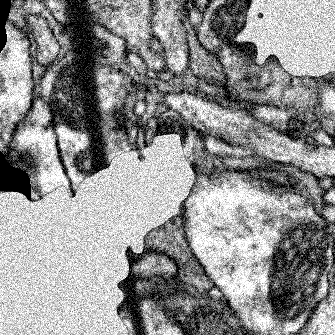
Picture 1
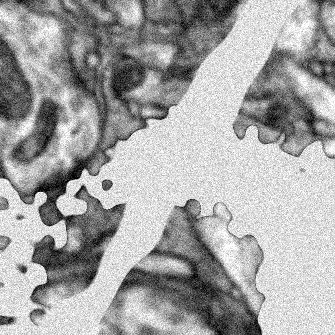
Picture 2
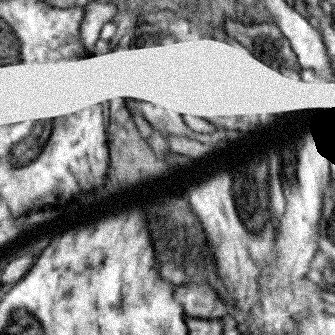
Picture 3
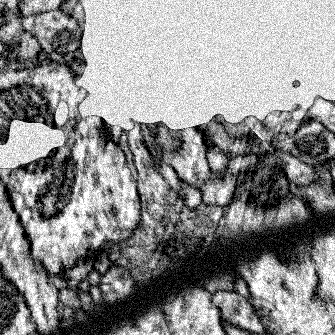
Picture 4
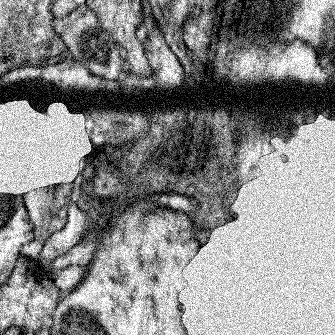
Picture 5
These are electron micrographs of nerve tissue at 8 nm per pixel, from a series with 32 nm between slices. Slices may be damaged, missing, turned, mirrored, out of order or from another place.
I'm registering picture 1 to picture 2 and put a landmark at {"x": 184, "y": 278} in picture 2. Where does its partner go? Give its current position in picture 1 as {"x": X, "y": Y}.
{"x": 169, "y": 280}

